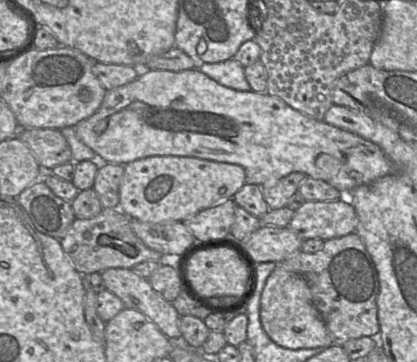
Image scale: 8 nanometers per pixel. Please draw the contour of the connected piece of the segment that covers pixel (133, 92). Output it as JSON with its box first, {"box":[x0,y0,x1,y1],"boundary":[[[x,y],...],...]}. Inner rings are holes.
{"box":[74,68,393,194],"boundary":[[[193,68],[174,72],[169,70],[142,69],[139,76],[132,82],[123,86],[115,87],[106,91],[105,97],[99,109],[89,118],[77,123],[74,127],[76,136],[85,145],[90,147],[108,163],[126,165],[138,159],[150,156],[183,156],[196,157],[216,162],[238,164],[242,166],[246,174],[246,183],[262,186],[269,182],[276,182],[290,173],[300,172],[307,177],[323,180],[344,194],[349,194],[355,188],[367,185],[375,180],[392,173],[393,167],[390,160],[379,146],[354,133],[339,129],[323,121],[312,119],[305,114],[293,109],[278,97],[269,95],[267,92],[258,93],[250,91],[238,91],[220,85],[199,69]]]}

